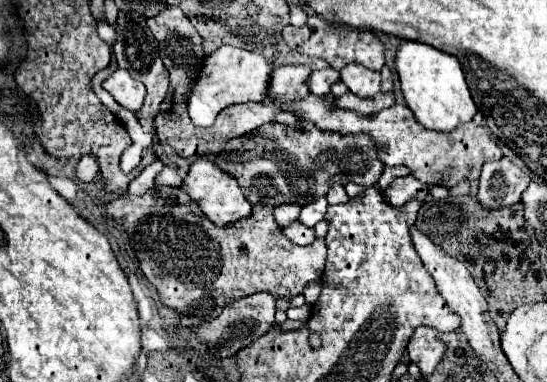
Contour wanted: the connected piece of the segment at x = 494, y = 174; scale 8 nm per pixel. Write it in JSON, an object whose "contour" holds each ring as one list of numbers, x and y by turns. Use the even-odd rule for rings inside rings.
{"contour":[[503,157,501,161,491,161,483,165,479,177,477,201,487,209,511,207,521,201,521,193,531,183,531,177,517,165]]}

